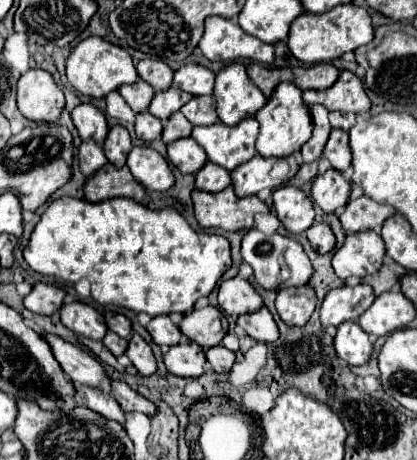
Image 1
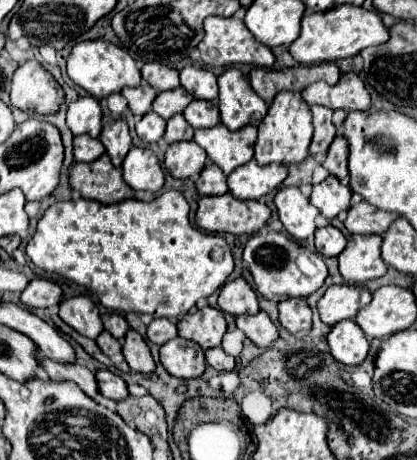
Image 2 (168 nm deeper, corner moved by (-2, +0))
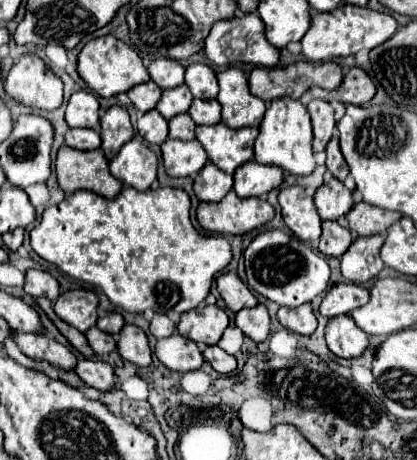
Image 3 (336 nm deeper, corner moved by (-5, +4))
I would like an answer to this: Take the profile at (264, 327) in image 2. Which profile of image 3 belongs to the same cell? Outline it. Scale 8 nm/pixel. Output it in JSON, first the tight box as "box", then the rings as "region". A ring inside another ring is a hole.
{"box":[235,304,271,342],"region":[[[257,304],[255,308],[243,308],[243,310],[239,310],[237,316],[235,316],[235,324],[251,340],[263,342],[269,336],[269,324],[271,324],[267,306]]]}

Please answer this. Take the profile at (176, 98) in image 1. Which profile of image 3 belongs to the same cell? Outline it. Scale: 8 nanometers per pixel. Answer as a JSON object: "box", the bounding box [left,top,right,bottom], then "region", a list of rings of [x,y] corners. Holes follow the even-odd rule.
{"box":[157,84,193,120],"region":[[[185,84],[177,86],[177,88],[169,88],[169,90],[163,90],[163,96],[161,100],[157,102],[157,110],[169,120],[173,118],[175,114],[181,114],[181,112],[187,112],[189,106],[193,102],[193,96],[189,92],[189,88]]]}

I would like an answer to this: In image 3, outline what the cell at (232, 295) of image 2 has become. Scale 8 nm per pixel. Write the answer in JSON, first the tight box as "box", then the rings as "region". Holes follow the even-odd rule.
{"box":[217,274,257,312],"region":[[[221,274],[217,278],[217,290],[221,294],[221,298],[225,300],[227,308],[233,312],[239,312],[243,308],[253,308],[257,306],[257,298],[253,296],[253,292],[247,288],[247,284],[241,282],[241,278],[237,274]]]}

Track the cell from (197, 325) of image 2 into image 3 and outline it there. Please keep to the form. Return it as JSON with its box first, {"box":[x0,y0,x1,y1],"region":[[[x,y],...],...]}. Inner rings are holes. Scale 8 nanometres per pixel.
{"box":[177,304,229,346],"region":[[[213,304],[213,306],[195,308],[191,312],[185,312],[181,316],[181,322],[177,324],[177,332],[197,344],[209,346],[221,340],[227,324],[229,324],[229,318],[225,310]]]}

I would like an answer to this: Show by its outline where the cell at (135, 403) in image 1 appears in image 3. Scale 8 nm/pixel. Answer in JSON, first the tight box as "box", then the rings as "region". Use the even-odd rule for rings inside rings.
{"box":[75,358,117,392],"region":[[[81,358],[75,366],[75,372],[79,374],[79,378],[91,386],[91,388],[97,388],[101,392],[107,392],[115,386],[117,382],[117,376],[115,376],[115,370],[107,364],[107,362],[95,362],[95,360],[87,360],[87,358]]]}

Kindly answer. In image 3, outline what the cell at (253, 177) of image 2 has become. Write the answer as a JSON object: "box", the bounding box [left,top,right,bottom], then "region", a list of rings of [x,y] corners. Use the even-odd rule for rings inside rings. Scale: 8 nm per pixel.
{"box":[233,162,283,198],"region":[[[247,162],[241,164],[233,174],[233,190],[239,198],[251,198],[251,196],[263,196],[269,190],[281,186],[283,182],[283,168],[279,166],[263,166],[259,162]]]}

